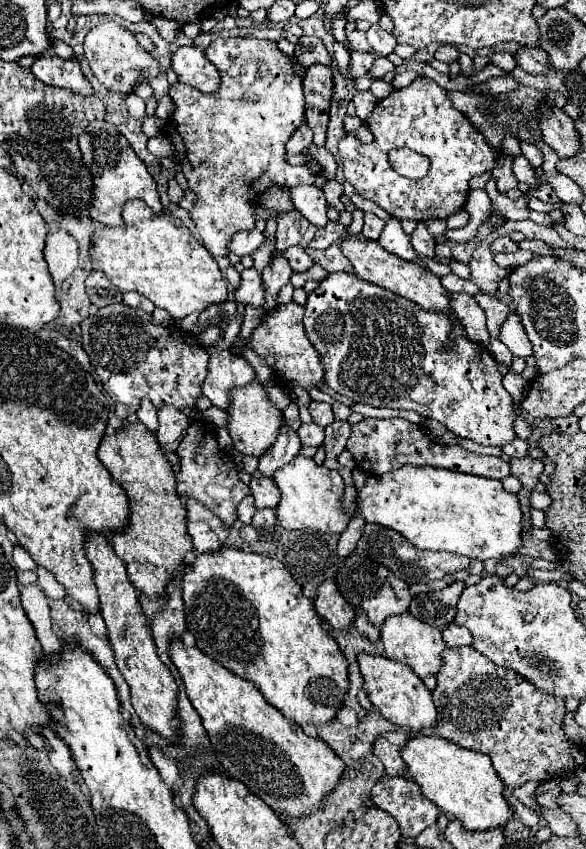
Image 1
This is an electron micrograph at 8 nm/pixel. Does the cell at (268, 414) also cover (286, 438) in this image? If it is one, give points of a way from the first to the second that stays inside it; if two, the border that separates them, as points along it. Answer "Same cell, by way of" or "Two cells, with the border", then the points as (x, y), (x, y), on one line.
Two cells, with the border (259, 458), (263, 456), (268, 446), (275, 442), (276, 432), (279, 432), (279, 427), (282, 425), (284, 418)

